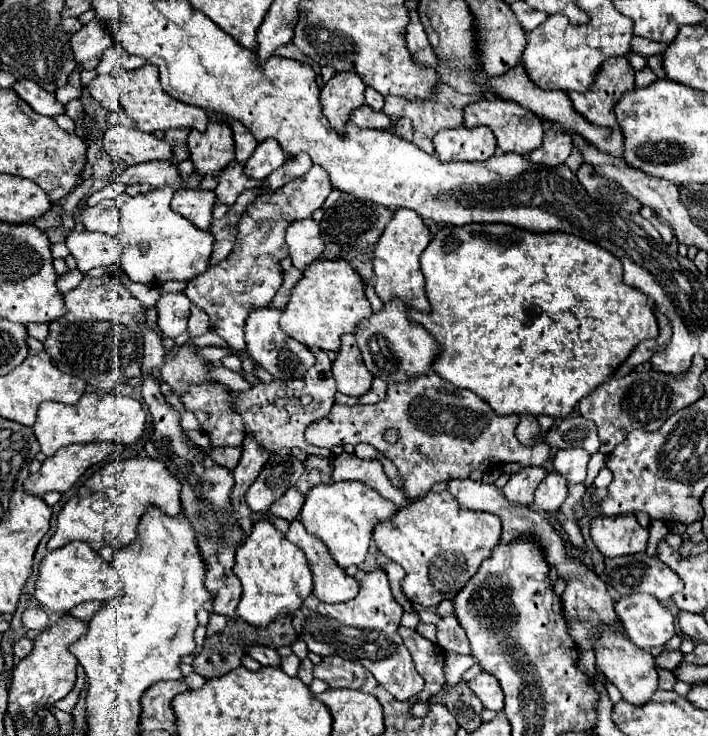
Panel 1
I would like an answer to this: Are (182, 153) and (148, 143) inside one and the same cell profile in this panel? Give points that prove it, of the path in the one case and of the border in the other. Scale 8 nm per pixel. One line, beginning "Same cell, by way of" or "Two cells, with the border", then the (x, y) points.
Two cells, with the border (154, 133), (154, 136), (156, 136), (156, 138), (165, 140), (173, 146), (173, 153), (175, 153), (175, 157), (171, 161)

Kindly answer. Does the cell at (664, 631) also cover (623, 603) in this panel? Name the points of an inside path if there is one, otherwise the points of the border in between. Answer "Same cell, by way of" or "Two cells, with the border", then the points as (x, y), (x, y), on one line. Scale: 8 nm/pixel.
Same cell, by way of (649, 601)

